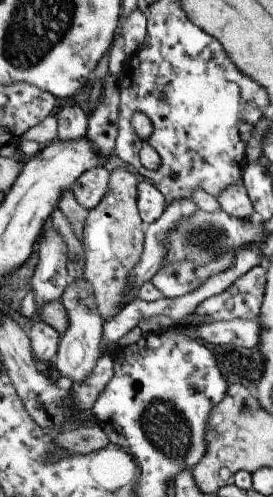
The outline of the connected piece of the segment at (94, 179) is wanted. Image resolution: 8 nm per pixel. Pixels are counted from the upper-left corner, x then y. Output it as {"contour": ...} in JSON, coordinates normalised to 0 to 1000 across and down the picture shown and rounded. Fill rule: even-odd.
{"contour":[[[381,334],[344,336],[293,352],[260,378],[278,406],[322,425],[344,421],[388,390],[399,354]]]}

